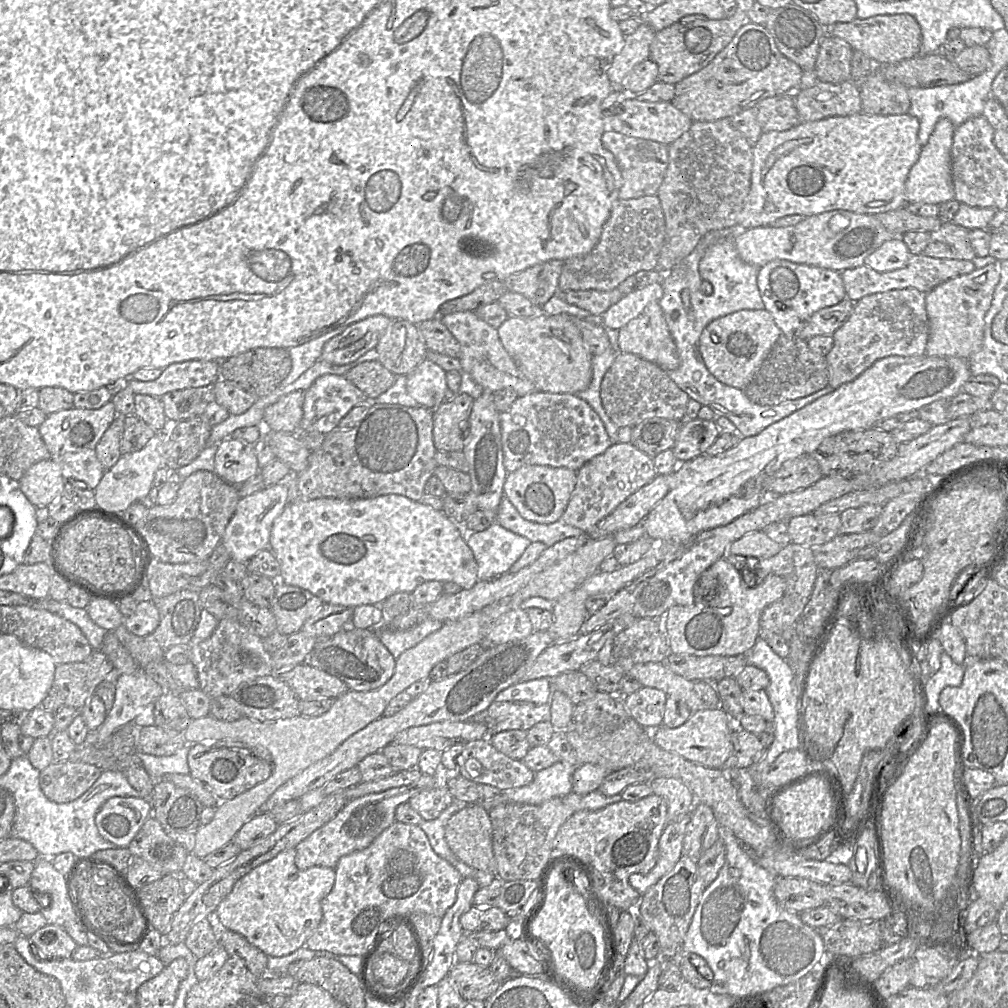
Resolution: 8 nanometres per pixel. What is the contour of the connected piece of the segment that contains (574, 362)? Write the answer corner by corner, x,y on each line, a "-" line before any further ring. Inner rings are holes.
543,312
534,317
508,317
497,328
500,341
515,362
519,371
533,383
535,390
548,393
575,394
586,390
592,380
592,354
584,343
575,324
575,317
561,313
547,315

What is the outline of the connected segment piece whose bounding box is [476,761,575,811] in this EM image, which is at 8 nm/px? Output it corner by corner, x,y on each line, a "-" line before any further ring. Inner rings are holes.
558,761
548,768
535,772
530,784
502,790
497,798
476,803
489,811
503,803
539,805
552,798
565,796
572,792
574,768

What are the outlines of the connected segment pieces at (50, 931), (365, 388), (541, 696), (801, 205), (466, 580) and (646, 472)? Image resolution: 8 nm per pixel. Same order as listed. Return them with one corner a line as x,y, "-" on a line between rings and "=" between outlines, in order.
48,923
32,934
30,941
40,959
72,958
72,953
78,947
64,927
=
369,360
350,369
344,377
364,392
368,399
376,399
394,384
397,375
378,360
=
549,678
519,681
499,692
497,702
531,702
537,705
549,702
552,686
=
862,111
800,122
785,131
762,132
752,146
750,190
738,216
737,228
747,230
769,226
788,215
803,215
805,218
832,210
874,215
906,206
905,182
923,148
918,138
919,127
919,119
910,113
876,115
=
385,494
373,498
338,499
317,498
312,500
297,499
289,502
281,514
274,520
270,532
270,547
280,566
279,581
308,590
319,597
325,604
357,607
360,605
380,604
393,594
412,593
414,589
426,581
455,582
461,589
470,589
478,581
477,562
471,548
467,544
467,535
463,526
456,524
443,511
435,510
430,505
412,500
399,494
=
614,443
602,454
599,454
586,462
577,471
577,481
575,488
570,496
567,507
562,515
562,520
573,527
581,529
588,533
591,539
599,539
607,535
600,535
597,524
603,518
611,514
615,508
620,505
634,492
650,483
657,475
654,460
644,452
630,443

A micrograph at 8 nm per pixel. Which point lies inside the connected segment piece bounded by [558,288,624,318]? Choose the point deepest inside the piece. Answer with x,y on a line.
595,302

